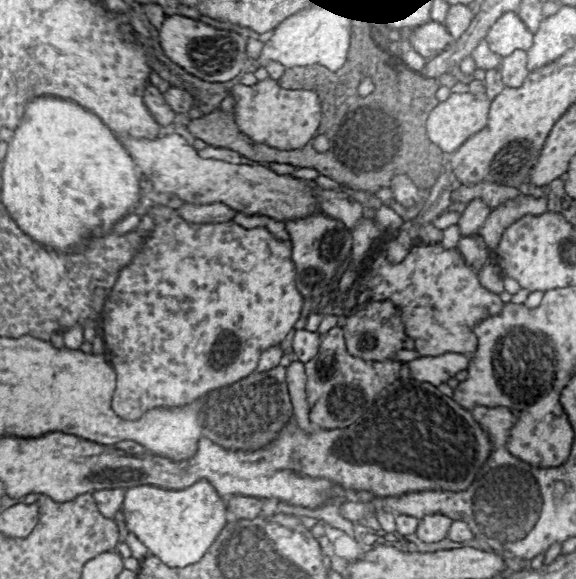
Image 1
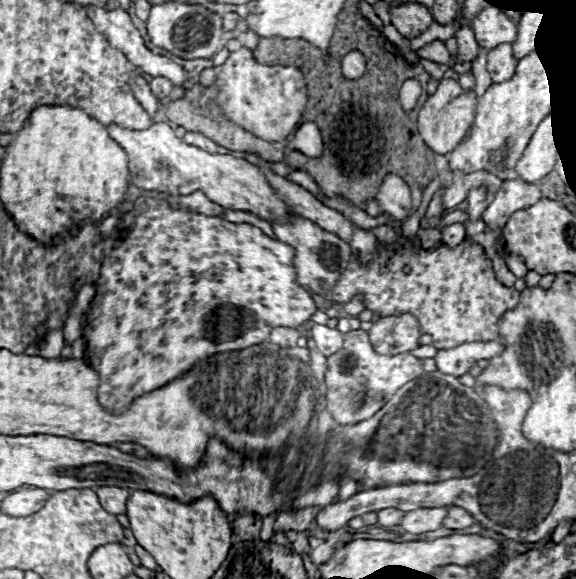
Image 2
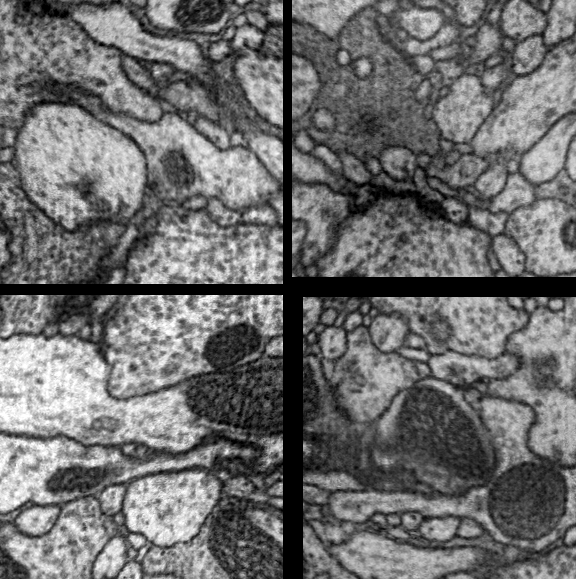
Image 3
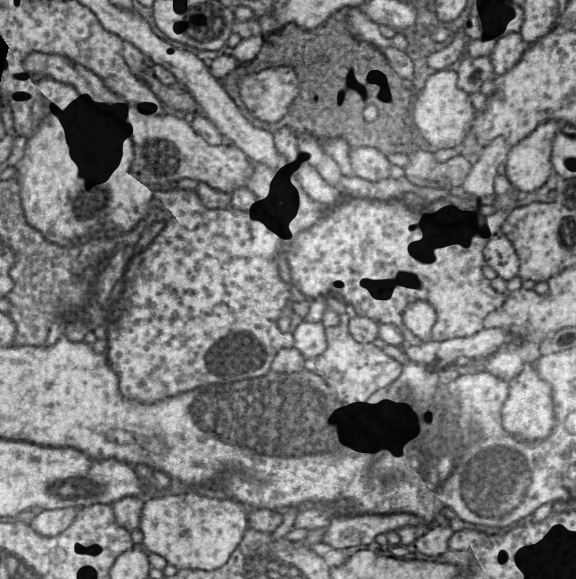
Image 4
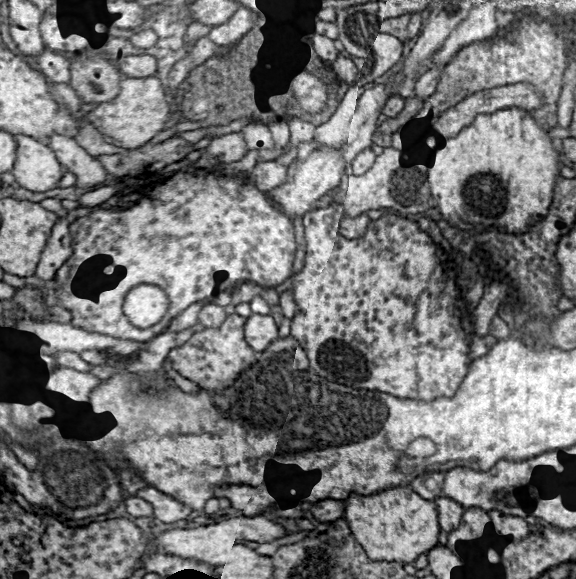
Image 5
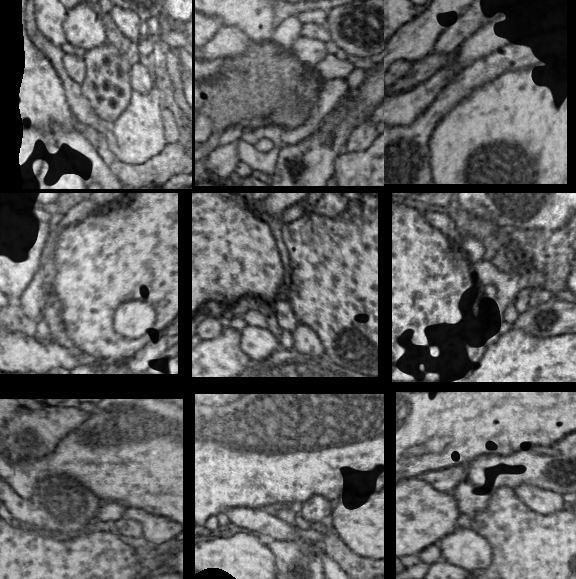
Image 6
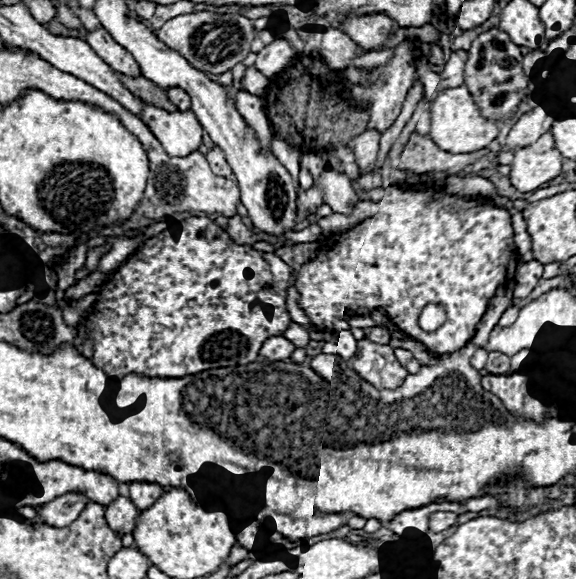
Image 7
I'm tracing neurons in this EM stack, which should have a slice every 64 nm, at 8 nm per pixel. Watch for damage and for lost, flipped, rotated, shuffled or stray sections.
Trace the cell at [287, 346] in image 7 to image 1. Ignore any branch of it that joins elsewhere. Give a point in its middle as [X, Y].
[270, 358]

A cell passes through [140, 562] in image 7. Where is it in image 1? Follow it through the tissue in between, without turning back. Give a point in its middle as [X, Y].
[99, 577]

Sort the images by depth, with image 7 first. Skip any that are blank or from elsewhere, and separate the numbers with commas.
7, 6, 5, 4, 3, 2, 1

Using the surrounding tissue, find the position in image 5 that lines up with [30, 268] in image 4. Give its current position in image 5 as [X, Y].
[545, 262]

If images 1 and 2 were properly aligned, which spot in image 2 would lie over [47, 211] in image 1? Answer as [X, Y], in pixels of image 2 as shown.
[45, 207]

